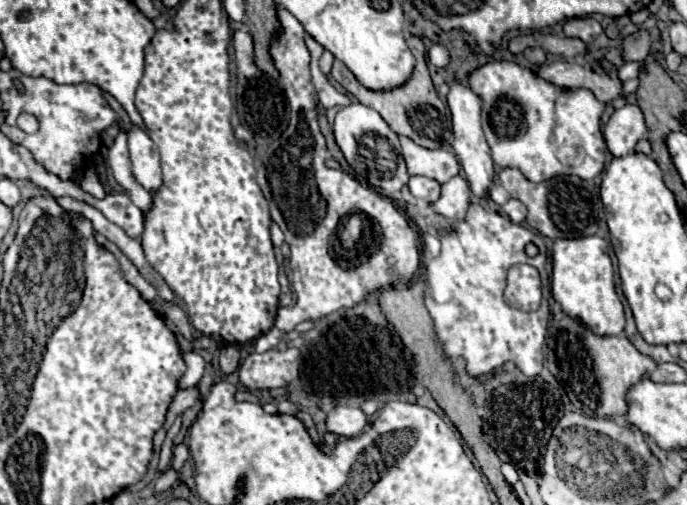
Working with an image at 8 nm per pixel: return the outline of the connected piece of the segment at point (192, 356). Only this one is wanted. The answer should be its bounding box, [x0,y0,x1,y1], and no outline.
[180,352,206,388]

